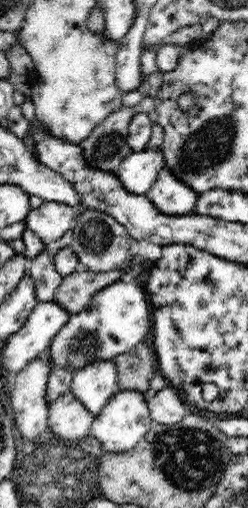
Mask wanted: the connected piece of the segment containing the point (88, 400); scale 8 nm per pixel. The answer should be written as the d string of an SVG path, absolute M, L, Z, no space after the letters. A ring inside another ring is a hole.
M98 361L73 374L70 392L96 418L105 404L121 392L117 387L114 361Z

